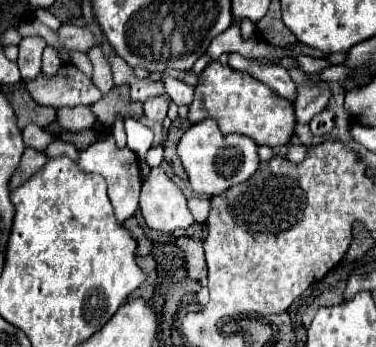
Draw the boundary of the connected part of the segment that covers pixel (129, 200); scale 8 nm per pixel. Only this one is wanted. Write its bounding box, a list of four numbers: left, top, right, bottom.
[79,136,141,222]

